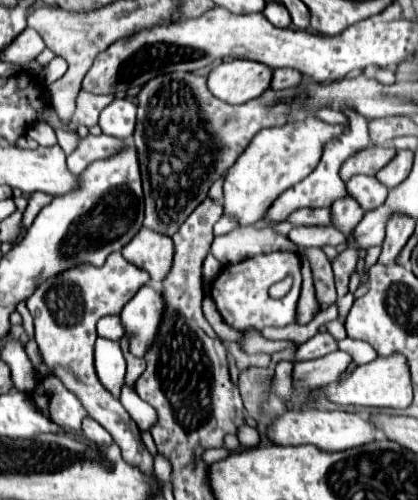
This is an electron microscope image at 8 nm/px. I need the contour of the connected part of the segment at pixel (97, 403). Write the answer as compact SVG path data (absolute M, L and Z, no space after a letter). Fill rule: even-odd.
M121 253L109 255L105 265L75 265L55 277L43 281L27 299L27 309L35 321L35 341L39 351L53 367L53 373L71 389L77 391L89 415L99 421L119 445L127 463L137 463L141 471L153 471L153 457L141 441L137 423L129 417L119 399L115 399L99 381L93 365L95 349L95 323L105 315L117 315L125 303L149 281L149 273L129 263Z

